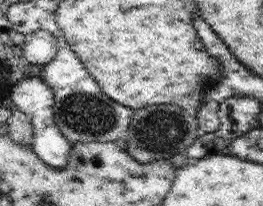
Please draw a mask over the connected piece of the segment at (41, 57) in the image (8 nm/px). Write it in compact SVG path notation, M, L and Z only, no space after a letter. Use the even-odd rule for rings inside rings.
M38 29L25 35L23 56L27 63L46 65L57 54L58 44L54 34Z

